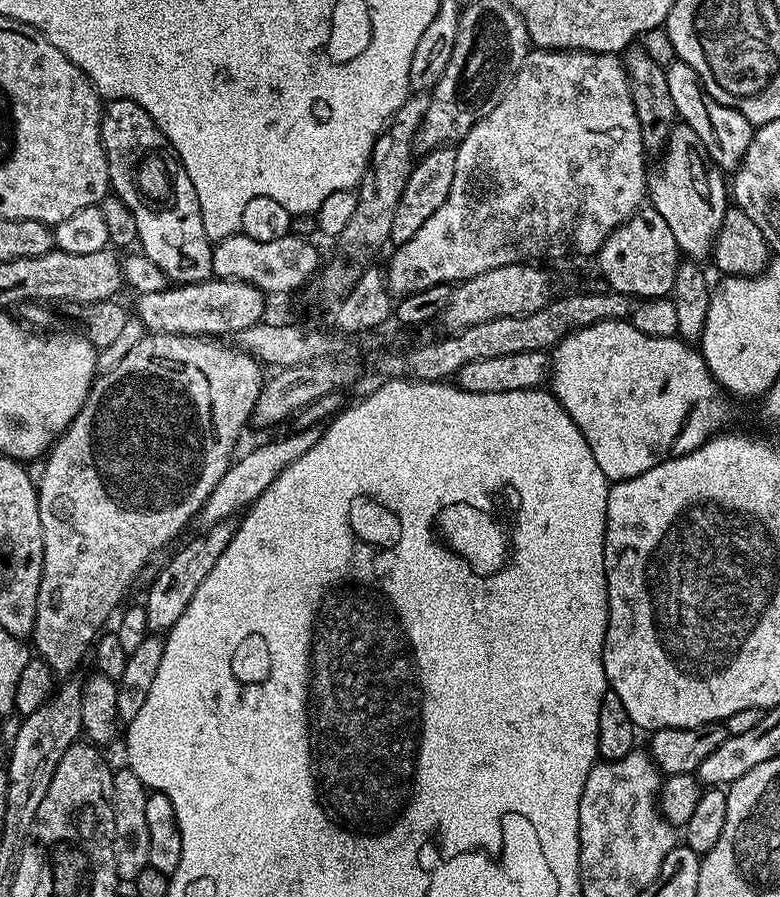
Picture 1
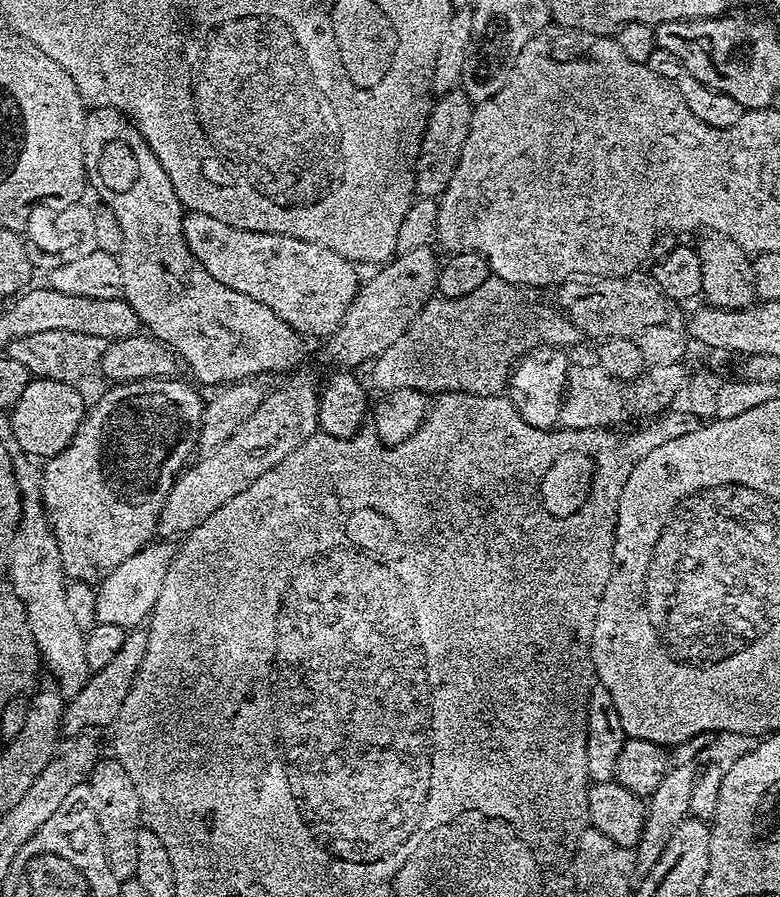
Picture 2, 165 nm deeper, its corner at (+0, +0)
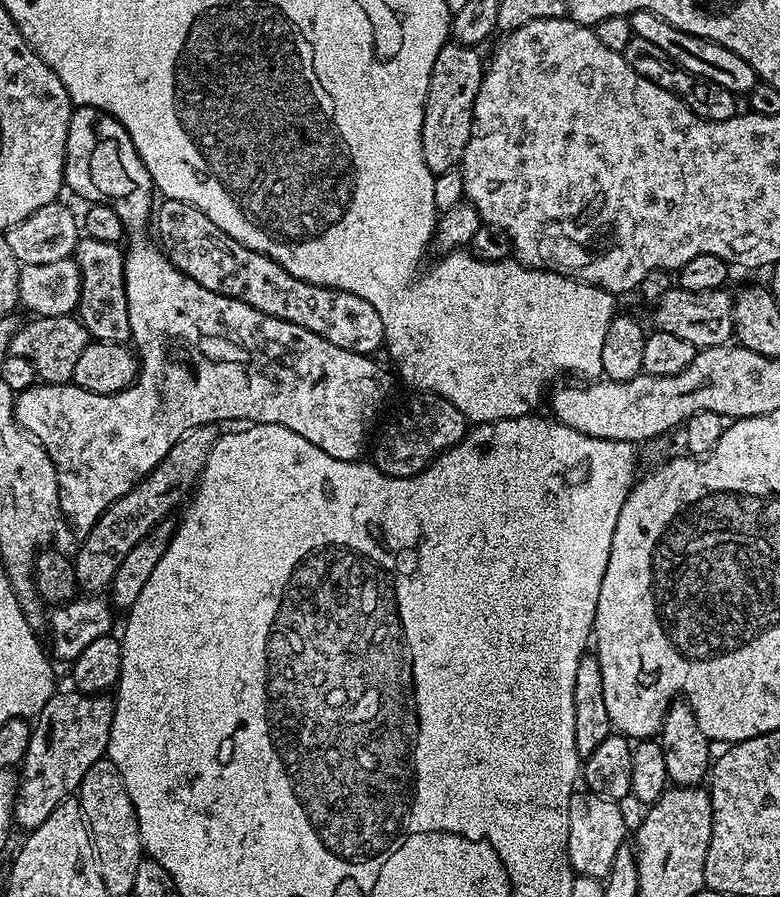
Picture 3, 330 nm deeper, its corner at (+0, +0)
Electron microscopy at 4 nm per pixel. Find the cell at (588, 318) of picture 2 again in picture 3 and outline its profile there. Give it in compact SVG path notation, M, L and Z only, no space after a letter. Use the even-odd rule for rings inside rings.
M673 286L655 301L652 320L657 329L666 334L675 334L678 338L690 342L697 350L701 348L719 348L733 339L734 333L734 296L724 288L714 290L686 290Z

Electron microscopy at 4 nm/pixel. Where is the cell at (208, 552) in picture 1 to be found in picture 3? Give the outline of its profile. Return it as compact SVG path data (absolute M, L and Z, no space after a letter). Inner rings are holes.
M57 691L32 724L30 746L18 772L16 805L12 811L17 829L42 826L56 807L79 789L86 770L90 770L94 762L105 759L108 751L113 701L104 694L67 691Z

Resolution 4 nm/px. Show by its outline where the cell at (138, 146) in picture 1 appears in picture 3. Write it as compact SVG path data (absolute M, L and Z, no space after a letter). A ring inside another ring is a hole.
M77 107L73 111L66 134L64 182L67 191L88 200L84 202L110 206L122 218L127 233L124 281L126 306L130 310L130 340L139 357L136 380L118 393L92 393L73 382L37 382L16 396L16 420L54 462L60 487L60 515L63 523L72 527L76 538L88 536L96 519L145 480L186 430L203 424L219 425L220 420L244 420L240 422L249 425L277 424L294 430L294 434L302 434L306 442L314 442L330 458L360 460L363 457L368 435L392 388L392 380L384 373L383 366L371 355L332 345L325 337L292 321L271 317L246 302L214 293L172 264L161 245L144 233L154 216L150 174L138 150L134 150L128 131L110 114L97 108Z

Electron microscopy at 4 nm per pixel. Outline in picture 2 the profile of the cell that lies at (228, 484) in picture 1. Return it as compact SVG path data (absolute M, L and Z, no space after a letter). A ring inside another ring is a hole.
M160 538L138 550L138 554L126 558L126 562L114 566L114 570L110 570L110 574L106 574L104 579L95 585L96 622L122 626L125 630L139 629L151 616L158 602L158 594L162 594L162 582L166 582L166 574L177 551L177 545L171 539Z

